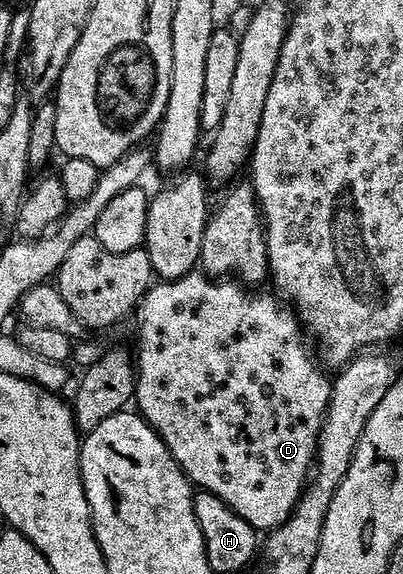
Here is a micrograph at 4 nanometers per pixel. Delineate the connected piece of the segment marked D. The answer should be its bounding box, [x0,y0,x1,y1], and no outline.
[135,272,333,532]

